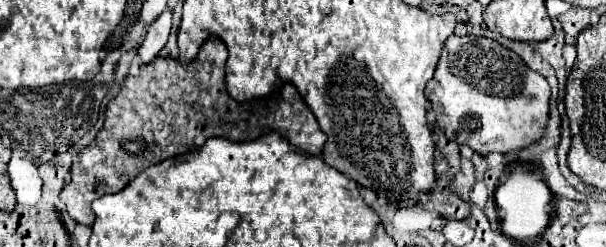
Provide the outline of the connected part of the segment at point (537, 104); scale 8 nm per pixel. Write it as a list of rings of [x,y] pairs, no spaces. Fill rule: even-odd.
[[[451,34],[441,50],[435,76],[425,86],[425,98],[435,110],[437,126],[449,140],[467,144],[477,154],[511,152],[537,142],[549,118],[549,84],[527,68],[509,48],[485,36]]]

